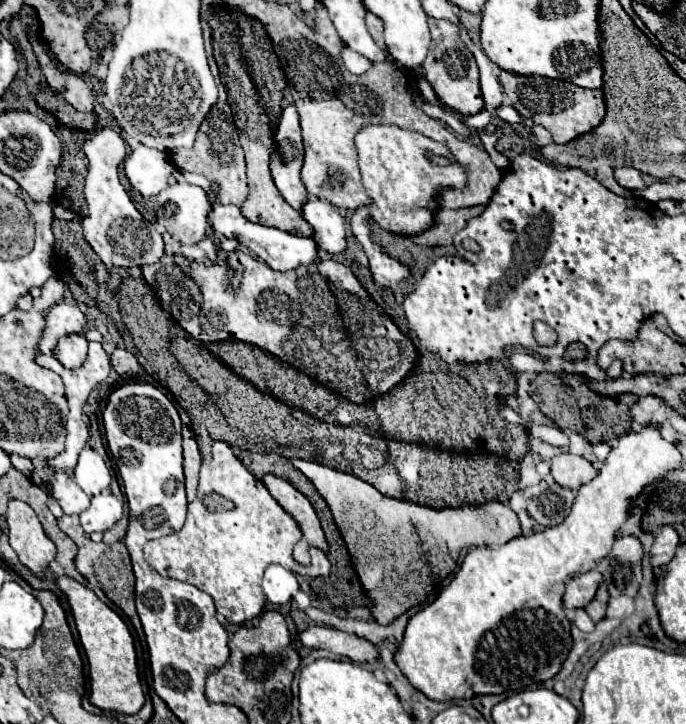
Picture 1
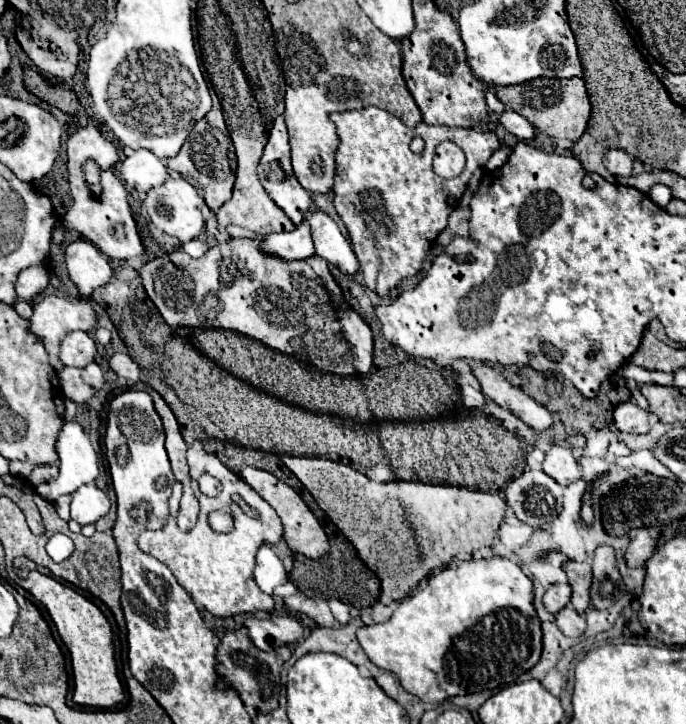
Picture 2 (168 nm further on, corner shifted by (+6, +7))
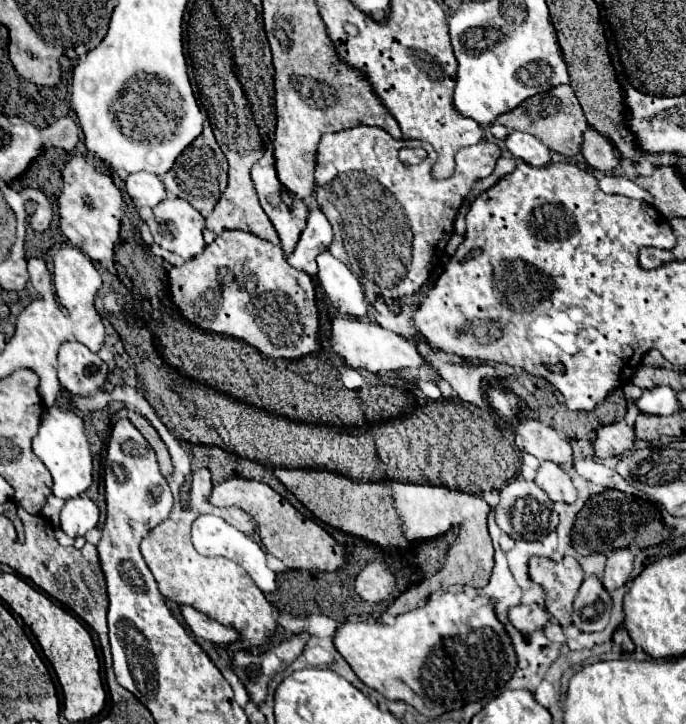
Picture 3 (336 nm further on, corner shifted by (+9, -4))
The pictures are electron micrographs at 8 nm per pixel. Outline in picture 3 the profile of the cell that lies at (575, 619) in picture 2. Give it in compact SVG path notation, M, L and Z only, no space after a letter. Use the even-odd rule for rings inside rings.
M549 619L547 625L543 627L543 631L545 631L547 639L551 639L551 641L557 641L557 643L563 643L563 641L565 641L563 629L561 629L561 625L559 625L555 619Z

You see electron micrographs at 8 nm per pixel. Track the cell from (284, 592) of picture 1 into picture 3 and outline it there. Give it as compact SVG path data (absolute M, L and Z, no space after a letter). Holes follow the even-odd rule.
M219 517L207 519L203 525L205 547L197 547L201 555L221 555L239 563L263 593L275 591L275 573L265 563L265 551L245 533L231 527ZM207 521L211 525L207 527Z

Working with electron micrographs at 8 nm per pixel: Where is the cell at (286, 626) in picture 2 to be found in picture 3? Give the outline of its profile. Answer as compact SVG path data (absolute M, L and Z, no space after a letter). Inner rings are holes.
M179 605L179 609L181 609L183 621L185 621L187 627L195 633L195 637L213 641L213 643L217 643L217 645L227 645L227 643L231 643L231 641L237 639L237 631L235 631L235 629L219 625L217 621L209 619L207 615L199 613L197 609L193 609L193 607L189 607L189 605Z

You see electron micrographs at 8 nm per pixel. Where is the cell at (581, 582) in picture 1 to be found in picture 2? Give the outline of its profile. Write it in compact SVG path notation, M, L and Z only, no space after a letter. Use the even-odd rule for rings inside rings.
M564 582L564 584L554 584L546 590L544 594L544 604L546 608L552 612L552 614L558 614L568 602L570 602L570 584Z

